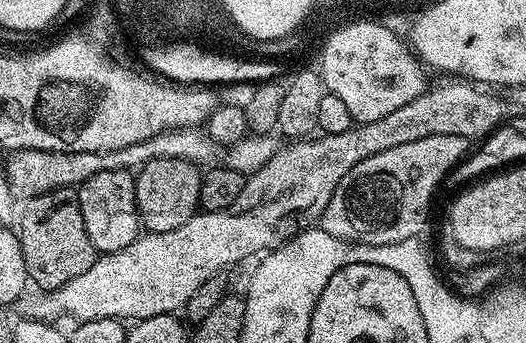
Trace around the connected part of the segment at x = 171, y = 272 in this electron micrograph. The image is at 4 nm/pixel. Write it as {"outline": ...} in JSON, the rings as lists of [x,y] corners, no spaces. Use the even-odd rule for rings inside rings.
{"outline":[[[435,89],[427,91],[416,99],[408,101],[401,109],[380,117],[380,121],[359,123],[349,127],[344,133],[335,135],[319,134],[305,141],[290,141],[279,146],[278,151],[259,171],[249,176],[236,201],[232,201],[229,211],[199,210],[180,229],[168,229],[168,233],[155,235],[153,233],[139,234],[130,245],[119,251],[108,251],[99,254],[88,273],[80,273],[80,277],[72,277],[68,285],[57,287],[54,291],[34,293],[31,299],[18,299],[16,308],[22,319],[39,321],[58,321],[61,315],[67,315],[73,321],[87,319],[116,319],[119,321],[137,321],[156,317],[157,315],[172,315],[189,304],[192,293],[208,281],[208,277],[219,274],[229,263],[238,263],[257,251],[262,251],[274,239],[274,230],[285,215],[293,211],[306,211],[315,207],[315,212],[321,213],[332,201],[332,193],[336,193],[336,185],[360,161],[368,157],[376,157],[376,153],[384,153],[384,149],[396,149],[396,145],[408,145],[408,141],[418,141],[420,137],[432,135],[462,135],[468,141],[478,141],[501,127],[507,118],[508,103],[505,98],[497,99],[492,93],[484,91],[481,95],[468,95],[462,92],[438,93]]]}

